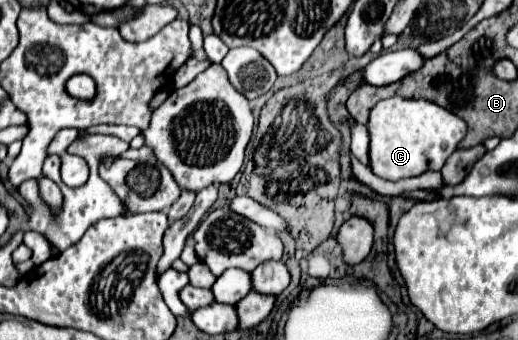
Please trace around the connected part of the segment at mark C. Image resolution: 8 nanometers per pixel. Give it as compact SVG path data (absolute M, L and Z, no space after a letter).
M390 97L372 107L368 133L368 157L372 173L388 181L398 181L404 177L422 175L428 169L440 171L444 161L454 153L456 145L464 139L466 123L432 101Z

